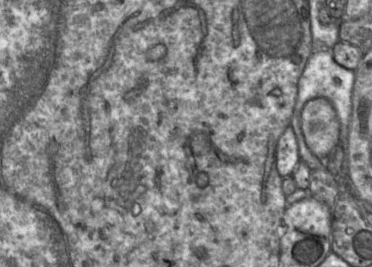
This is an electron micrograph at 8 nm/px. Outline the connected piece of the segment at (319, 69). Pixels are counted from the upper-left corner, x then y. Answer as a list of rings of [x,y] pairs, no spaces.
[[[315,49],[307,60],[305,68],[298,80],[298,95],[292,113],[290,126],[293,128],[297,138],[300,161],[305,162],[311,171],[320,167],[324,167],[325,161],[316,157],[305,143],[305,138],[301,128],[301,115],[303,107],[307,101],[317,97],[326,98],[332,103],[340,122],[339,143],[342,144],[346,156],[348,148],[349,124],[352,113],[352,91],[354,80],[355,72],[339,65],[334,60],[332,50],[330,49]]]

